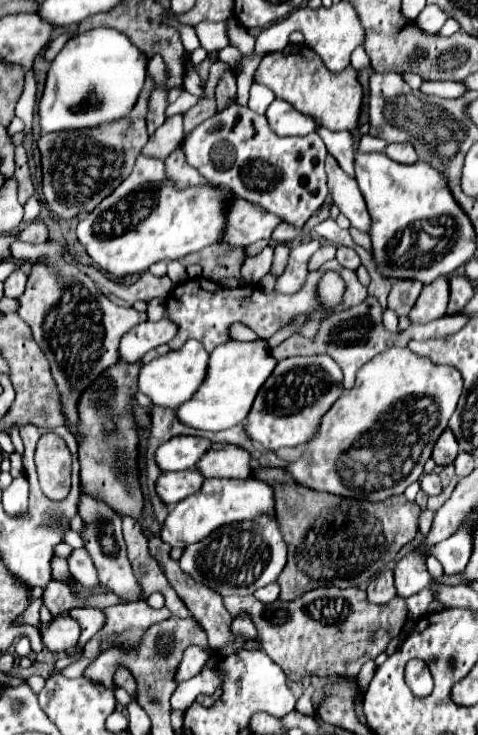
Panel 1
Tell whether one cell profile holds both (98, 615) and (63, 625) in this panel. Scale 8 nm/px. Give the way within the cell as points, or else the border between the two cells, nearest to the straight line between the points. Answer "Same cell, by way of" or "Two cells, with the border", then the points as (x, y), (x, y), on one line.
Two cells, with the border (69, 613), (69, 615), (72, 615), (74, 618), (77, 618), (81, 624), (81, 641), (79, 643), (80, 650)

